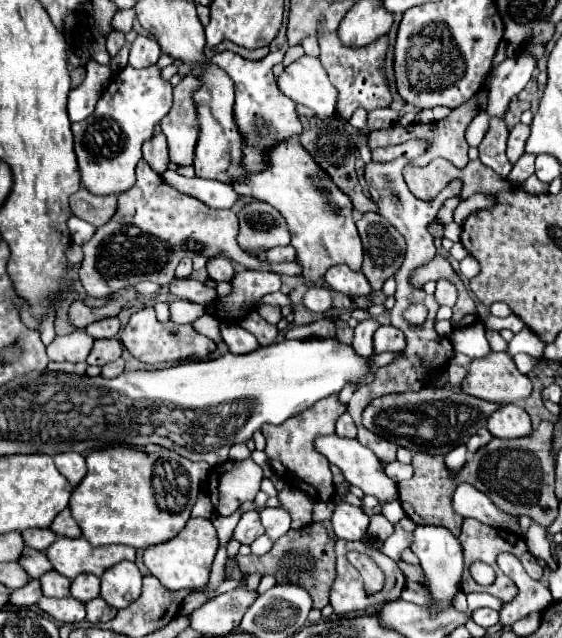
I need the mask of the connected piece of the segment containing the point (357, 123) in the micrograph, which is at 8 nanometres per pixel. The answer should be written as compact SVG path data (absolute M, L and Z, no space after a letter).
M357 109L357 111L353 113L353 117L349 119L349 125L351 125L351 127L357 127L359 131L365 131L365 133L363 133L365 137L369 137L369 133L371 133L371 129L367 129L367 111L365 111L365 109Z

